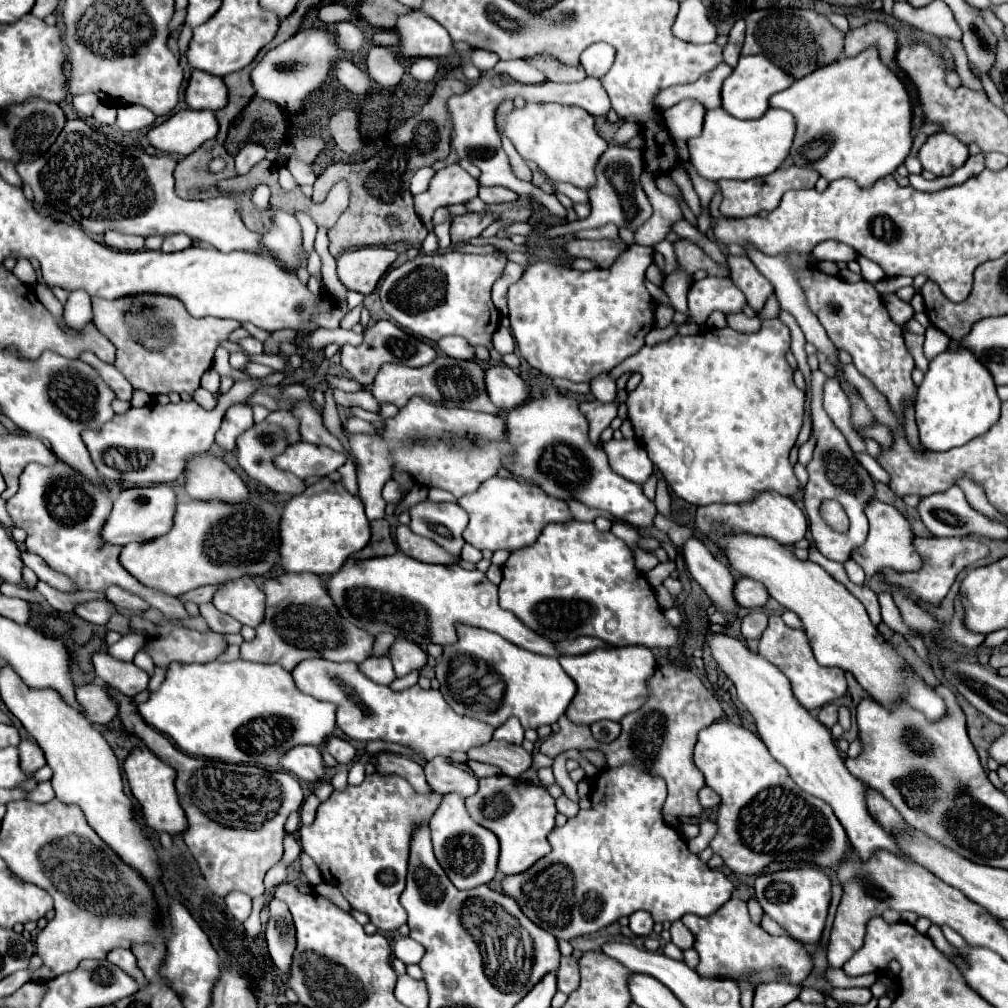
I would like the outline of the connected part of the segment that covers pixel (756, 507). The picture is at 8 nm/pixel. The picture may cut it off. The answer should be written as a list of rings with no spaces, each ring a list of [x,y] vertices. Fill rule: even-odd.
[[[761,491],[747,503],[713,503],[705,507],[697,507],[695,535],[703,537],[711,529],[713,521],[721,521],[729,531],[773,537],[781,545],[795,545],[805,537],[805,531],[807,531],[807,517],[803,515],[803,511],[793,503],[793,499],[775,491]]]

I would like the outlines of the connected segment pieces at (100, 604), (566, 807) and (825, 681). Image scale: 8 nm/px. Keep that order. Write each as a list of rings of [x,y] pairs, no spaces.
[[[97,599],[97,601],[89,601],[89,603],[79,605],[79,607],[75,609],[75,613],[77,613],[81,619],[89,621],[89,623],[105,625],[105,623],[117,613],[117,609],[115,609],[115,605],[109,603],[107,599]]]
[[[563,795],[563,797],[557,799],[557,811],[563,813],[563,815],[567,815],[567,817],[575,817],[577,811],[579,811],[579,805]]]
[[[779,615],[769,617],[769,627],[765,629],[763,637],[759,639],[759,651],[757,653],[761,657],[765,657],[769,663],[773,663],[775,667],[779,667],[789,677],[795,697],[799,699],[799,703],[807,711],[821,709],[823,705],[827,705],[827,703],[831,703],[831,701],[835,701],[847,693],[845,671],[839,667],[819,667],[815,657],[813,657],[813,651],[809,647],[805,631],[787,627]]]

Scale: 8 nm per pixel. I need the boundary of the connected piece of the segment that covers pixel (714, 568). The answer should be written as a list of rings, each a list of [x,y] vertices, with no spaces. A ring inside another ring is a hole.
[[[691,537],[683,547],[683,557],[691,577],[703,587],[717,609],[721,609],[725,615],[735,613],[735,577],[711,555],[707,545],[701,543],[701,539]]]

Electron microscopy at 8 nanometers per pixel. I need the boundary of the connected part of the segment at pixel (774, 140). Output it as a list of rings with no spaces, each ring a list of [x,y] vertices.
[[[719,107],[707,111],[703,133],[687,141],[691,163],[695,165],[697,173],[709,181],[763,177],[781,167],[781,163],[787,159],[795,139],[795,129],[795,117],[783,109],[769,109],[759,119],[741,121]]]

